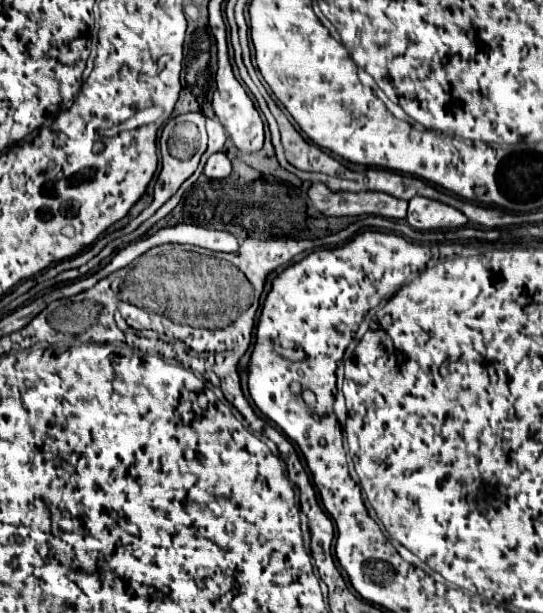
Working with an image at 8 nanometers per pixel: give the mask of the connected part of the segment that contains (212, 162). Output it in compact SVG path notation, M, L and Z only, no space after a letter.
M219 151L219 153L213 153L213 155L207 159L203 173L205 173L209 179L225 179L225 177L231 173L231 169L233 169L233 167L231 167L229 157L227 157L223 151Z

